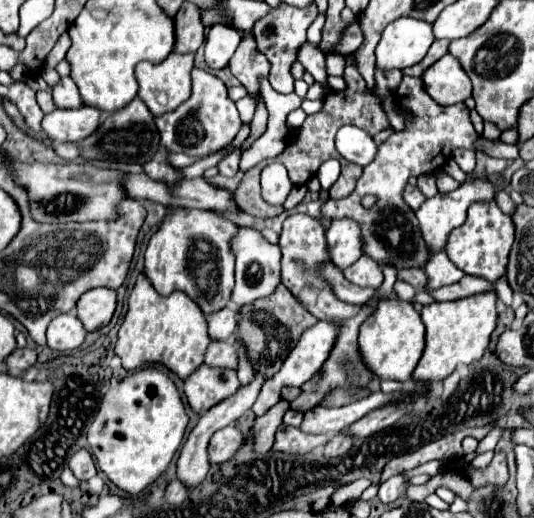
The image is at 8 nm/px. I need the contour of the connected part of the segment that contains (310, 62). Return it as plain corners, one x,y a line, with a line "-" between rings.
304,42
300,48
298,48
298,54
296,58
302,62
302,66
314,76
314,80
322,82
324,84
324,94
328,92
328,86
326,86
326,70
324,70
324,52
312,44
312,42

